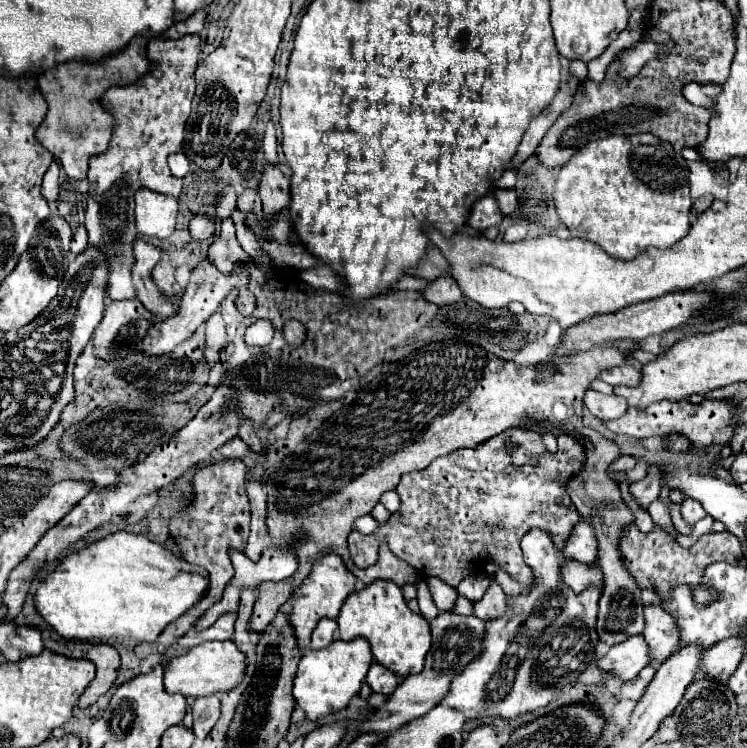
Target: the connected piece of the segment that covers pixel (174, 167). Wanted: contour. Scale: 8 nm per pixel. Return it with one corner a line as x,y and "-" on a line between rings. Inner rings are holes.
182,152
172,154
172,156
168,158
168,166
170,166
172,174
178,176
178,178
184,178
184,176
190,172
190,160
188,160
186,154
182,154

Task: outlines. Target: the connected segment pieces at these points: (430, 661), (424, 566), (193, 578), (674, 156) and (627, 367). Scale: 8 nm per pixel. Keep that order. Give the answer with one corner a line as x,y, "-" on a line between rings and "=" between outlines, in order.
442,612
434,620
430,620
430,628
432,628
432,648
426,654
424,670
420,674
404,678
404,682
396,688
396,692
390,694
386,706
378,708
378,712
366,724
360,726
364,732
394,732
398,730
400,724
424,716
446,696
450,682
460,672
464,672
464,668
472,660
476,660
476,656
480,656
486,628
484,620
476,616
458,616
452,612
=
522,428
506,430
476,448
460,448
448,456
440,456
426,470
402,476
400,486
396,488
402,506
398,512
390,516
386,524
378,528
376,534
366,536
360,534
358,530
350,532
348,536
350,556
358,568
374,566
378,560
380,542
386,542
390,550
398,558
414,566
420,572
420,576
438,576
444,582
456,586
468,574
486,572
486,576
494,578
496,570
502,568
508,572
510,578
520,582
524,588
532,588
536,580
532,576
532,570
526,568
524,564
520,538
532,528
542,528
550,532
552,544
556,544
556,548
564,546
568,532
572,530
576,520
580,520
580,514
566,492
566,484
580,472
584,462
586,452
576,436
560,434
558,452
550,454
544,450
542,436
538,432
=
116,532
64,558
60,568
38,588
34,602
44,620
62,638
90,642
122,636
136,642
154,642
208,588
204,574
182,572
178,564
180,558
174,556
172,566
166,546
130,532
=
652,134
610,136
586,144
562,166
556,180
554,204
560,220
568,226
574,238
600,244
610,256
620,260
632,260
636,254
646,252
650,246
670,248
690,232
692,198
688,166
682,154
=
624,364
618,368
604,370
600,378
612,386
636,386
642,380
642,372
634,364

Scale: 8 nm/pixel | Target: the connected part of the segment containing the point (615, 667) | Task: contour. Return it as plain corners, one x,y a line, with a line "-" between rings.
632,636
616,646
610,648
610,652
598,660
600,670
612,670
616,672
624,682
638,676
642,668
650,664
648,660
648,642
644,636

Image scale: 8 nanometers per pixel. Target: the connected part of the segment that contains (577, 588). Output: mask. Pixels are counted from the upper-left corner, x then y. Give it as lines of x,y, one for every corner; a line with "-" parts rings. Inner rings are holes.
564,560
560,566
560,576
568,588
572,588
576,594
584,592
588,586
602,586
604,574
600,572
600,566
592,564
578,564
576,560

